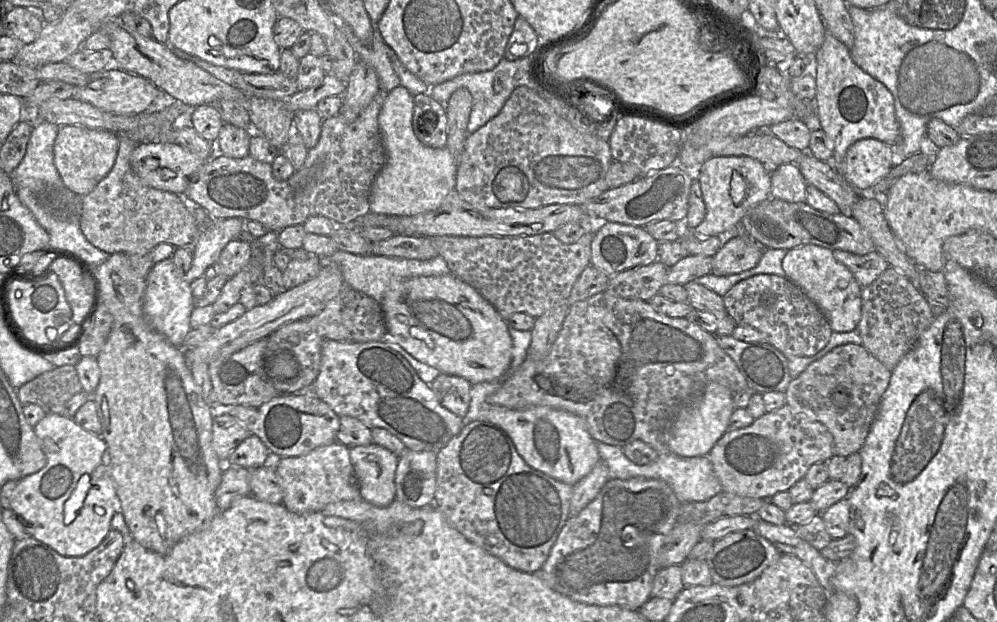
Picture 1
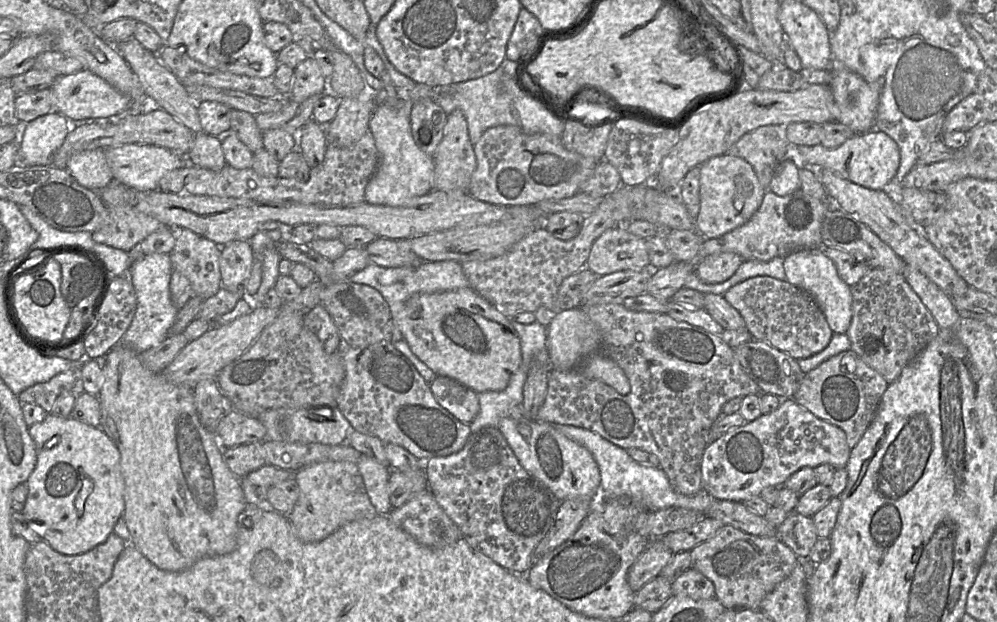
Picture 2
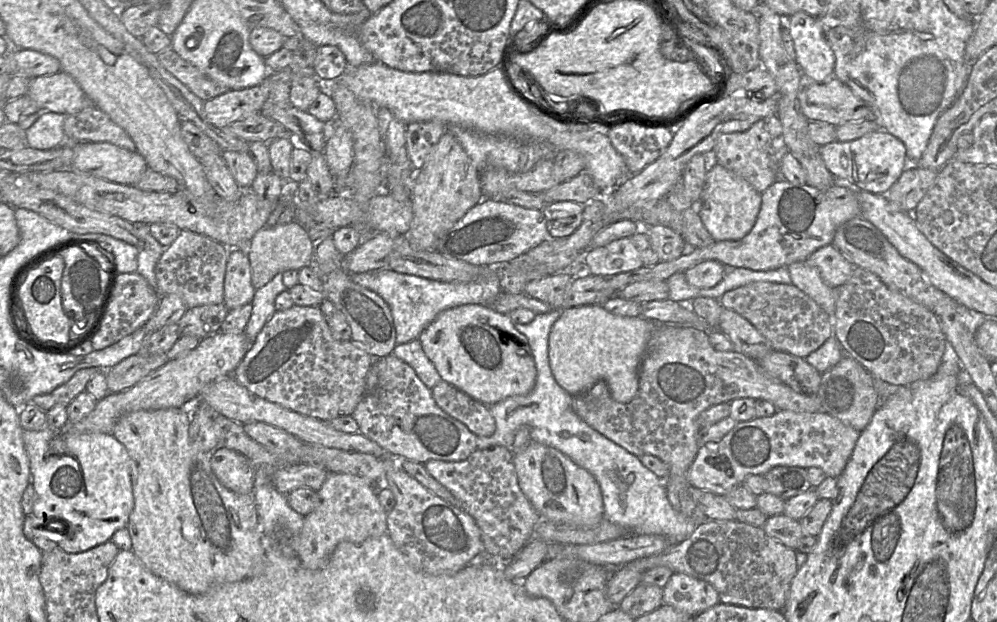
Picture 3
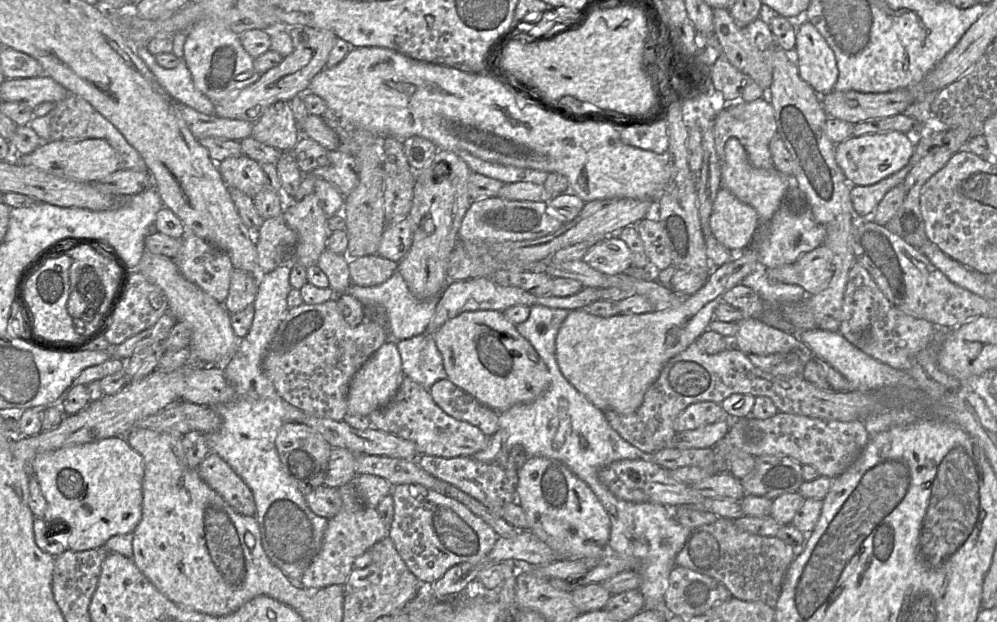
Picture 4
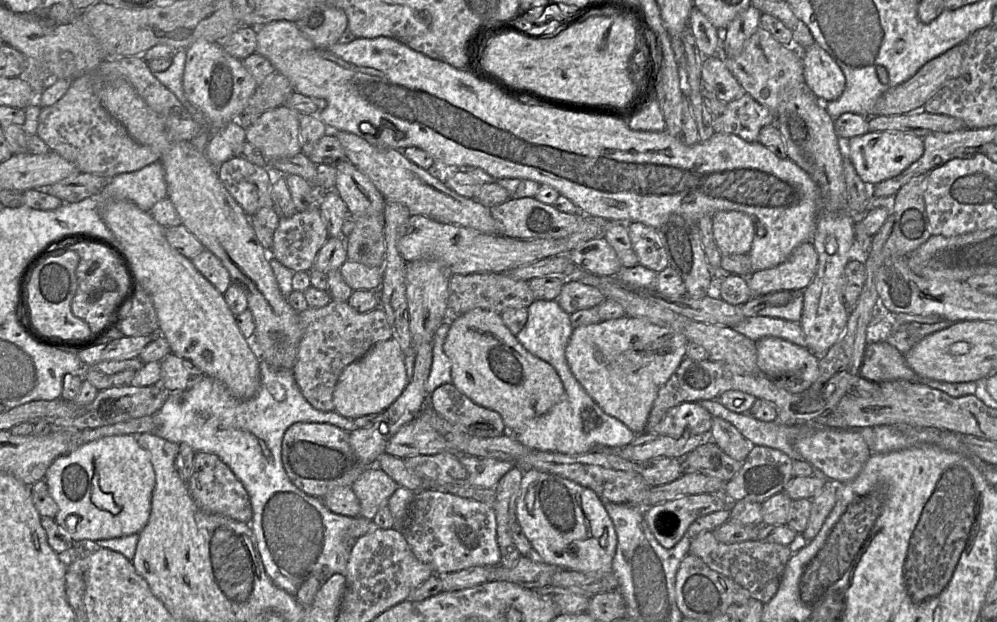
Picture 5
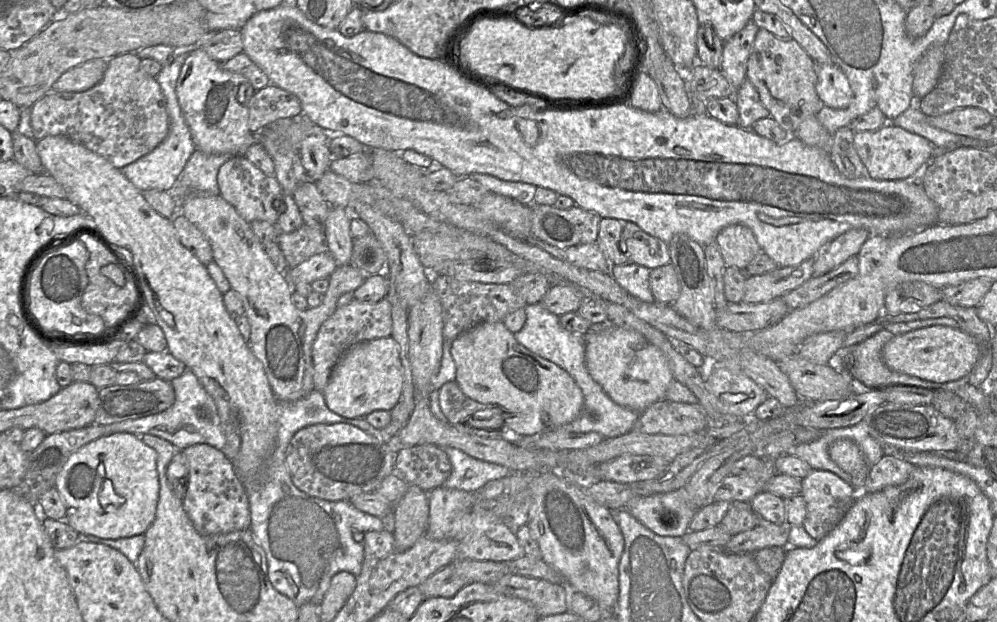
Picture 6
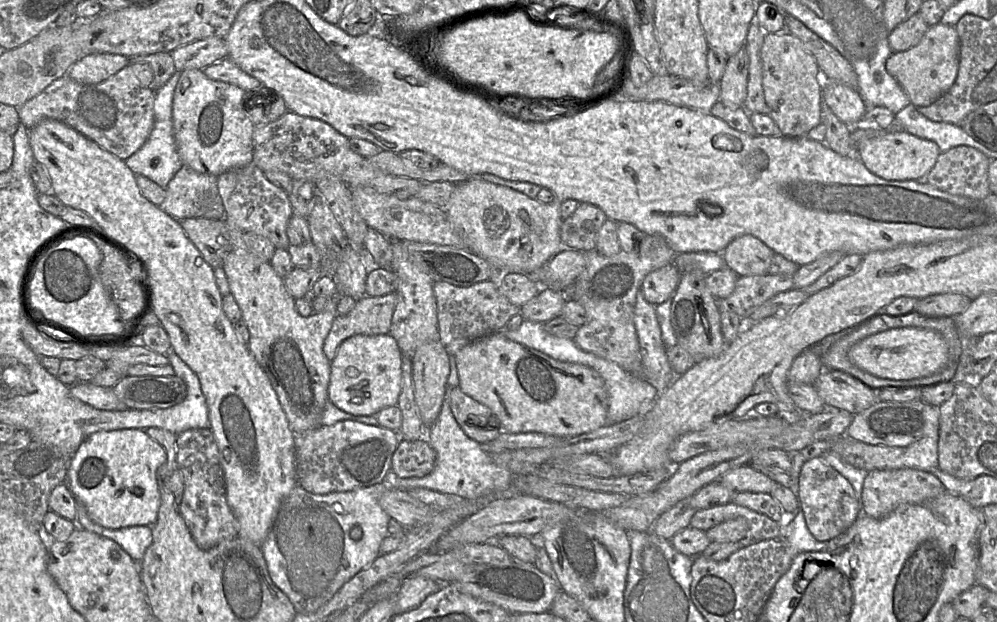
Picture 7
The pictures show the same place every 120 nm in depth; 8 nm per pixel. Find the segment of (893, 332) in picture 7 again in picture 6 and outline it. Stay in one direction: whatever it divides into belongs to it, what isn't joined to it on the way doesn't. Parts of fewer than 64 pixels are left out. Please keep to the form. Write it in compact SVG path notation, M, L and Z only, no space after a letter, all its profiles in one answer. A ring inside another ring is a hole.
M930 326L894 336L883 348L885 364L892 370L935 383L958 380L970 373L980 355L976 340L959 327Z

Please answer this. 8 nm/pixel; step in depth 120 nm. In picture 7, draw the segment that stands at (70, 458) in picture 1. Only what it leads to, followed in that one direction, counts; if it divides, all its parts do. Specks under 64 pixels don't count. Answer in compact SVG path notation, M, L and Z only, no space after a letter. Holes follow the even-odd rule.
M130 428L99 431L83 441L70 459L66 483L77 503L86 509L89 518L105 528L153 526L157 521L161 502L156 472L166 459L165 449L150 438L145 430Z

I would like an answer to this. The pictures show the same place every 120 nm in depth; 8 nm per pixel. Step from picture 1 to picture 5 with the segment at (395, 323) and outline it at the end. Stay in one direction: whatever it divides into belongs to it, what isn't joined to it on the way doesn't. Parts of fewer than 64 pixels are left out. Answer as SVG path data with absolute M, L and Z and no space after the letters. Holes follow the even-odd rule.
M473 309L450 322L443 350L451 362L451 383L479 406L497 412L508 431L518 431L534 418L544 415L564 396L556 370L525 349L504 324L500 313Z

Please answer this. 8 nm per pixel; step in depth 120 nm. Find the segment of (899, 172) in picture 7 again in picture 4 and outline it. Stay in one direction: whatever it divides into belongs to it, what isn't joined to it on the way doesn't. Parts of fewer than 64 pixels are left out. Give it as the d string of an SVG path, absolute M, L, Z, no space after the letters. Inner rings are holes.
M898 131L850 137L835 145L835 160L851 186L870 186L897 173L910 161L915 140Z

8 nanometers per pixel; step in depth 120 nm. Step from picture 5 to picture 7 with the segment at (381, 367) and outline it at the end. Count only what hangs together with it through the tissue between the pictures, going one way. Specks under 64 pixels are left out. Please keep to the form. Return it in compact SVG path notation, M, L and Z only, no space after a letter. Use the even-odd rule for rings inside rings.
M390 334L355 335L346 339L331 361L328 398L340 410L355 416L375 415L390 406L397 405L402 387L401 352Z

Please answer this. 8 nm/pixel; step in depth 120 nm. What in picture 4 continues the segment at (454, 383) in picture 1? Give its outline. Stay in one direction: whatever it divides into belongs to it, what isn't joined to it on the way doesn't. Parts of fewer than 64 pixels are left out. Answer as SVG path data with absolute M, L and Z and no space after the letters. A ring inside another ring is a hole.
M450 380L436 382L429 393L435 404L452 418L479 428L487 437L498 431L499 412L480 404Z

